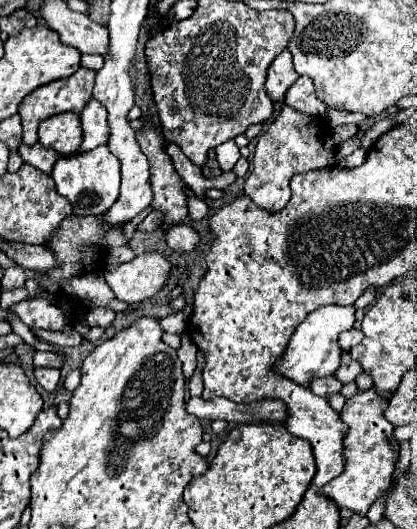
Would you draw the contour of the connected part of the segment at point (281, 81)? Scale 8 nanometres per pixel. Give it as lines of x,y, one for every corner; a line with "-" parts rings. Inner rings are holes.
283,50
267,68
267,94
271,96
271,100
283,100
287,86
291,86
295,80
299,78
299,74
293,70
291,64
291,52

